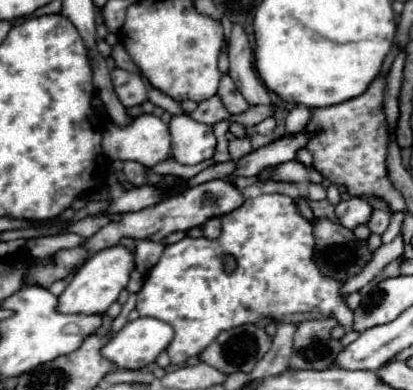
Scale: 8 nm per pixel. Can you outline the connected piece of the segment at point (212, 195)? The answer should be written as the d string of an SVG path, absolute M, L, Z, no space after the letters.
M211 180L193 188L187 188L183 194L167 198L155 206L143 208L139 212L129 212L123 214L121 222L111 222L105 228L101 228L95 236L104 231L111 231L123 238L135 238L135 240L163 240L167 234L177 232L177 230L189 230L195 226L205 224L209 218L229 214L237 210L243 204L243 196L237 190L237 186L231 180Z

